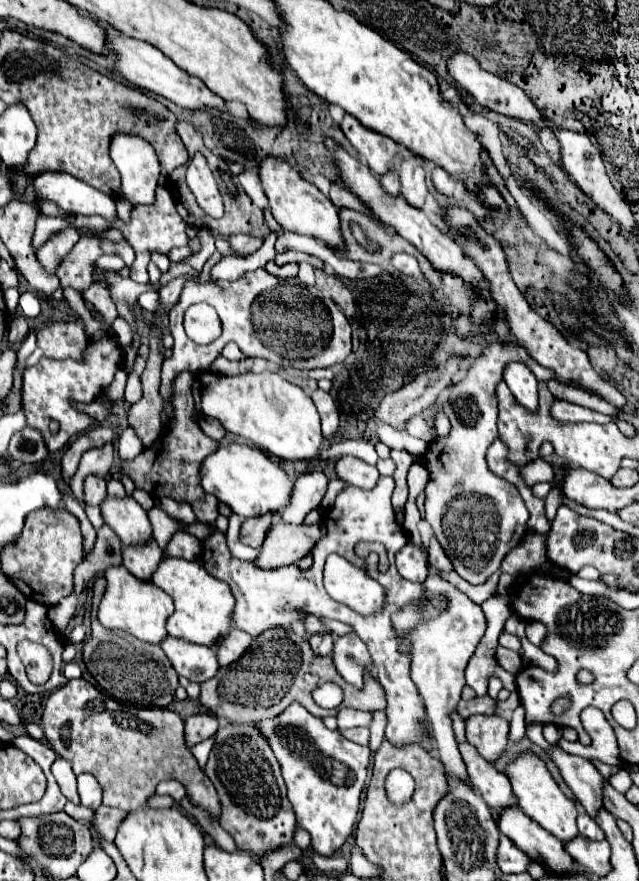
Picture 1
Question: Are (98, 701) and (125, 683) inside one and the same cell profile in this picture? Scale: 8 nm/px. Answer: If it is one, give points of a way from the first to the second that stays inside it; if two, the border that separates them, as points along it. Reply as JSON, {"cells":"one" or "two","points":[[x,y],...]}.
{"cells":"two","points":[[100,688],[106,694],[123,703],[144,708],[168,708]]}

